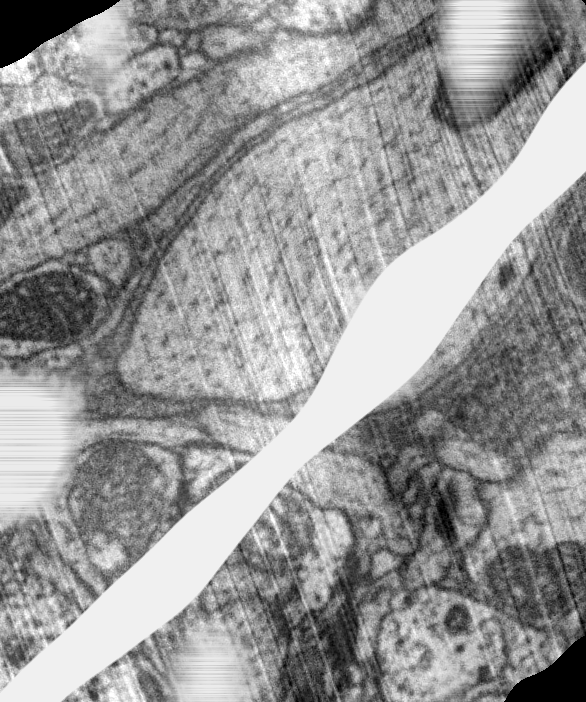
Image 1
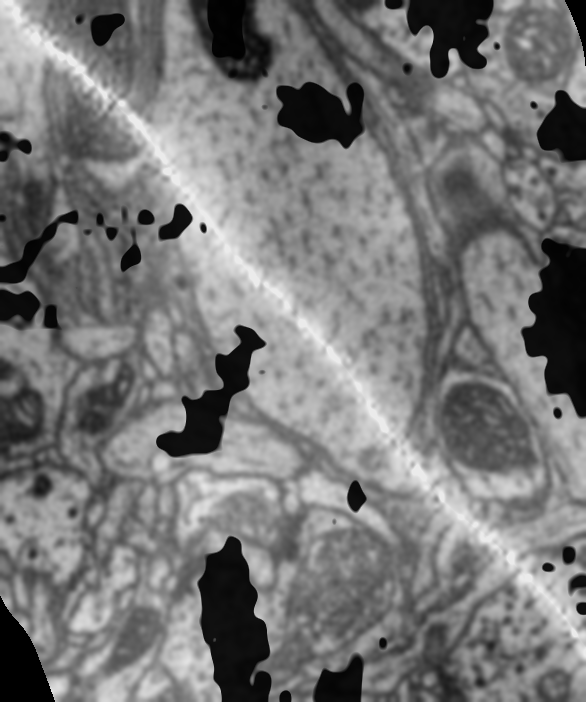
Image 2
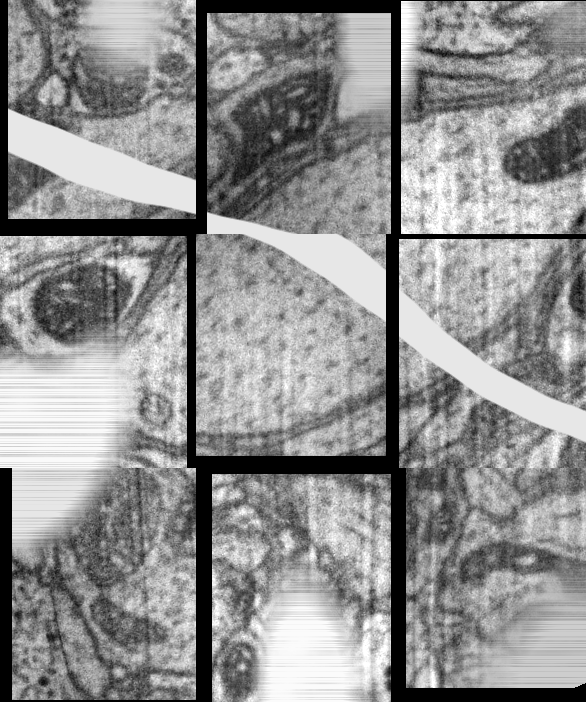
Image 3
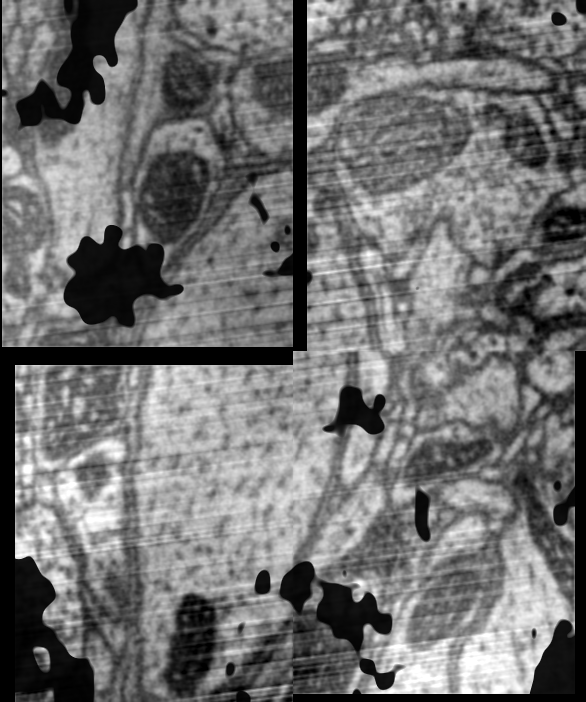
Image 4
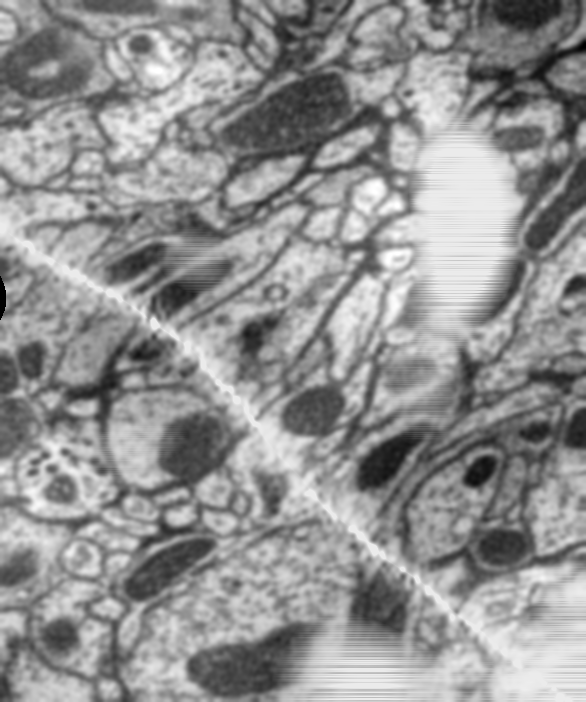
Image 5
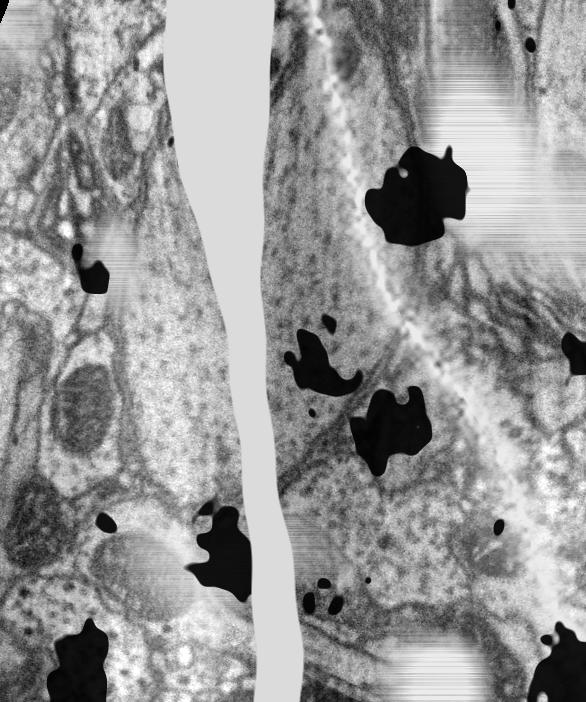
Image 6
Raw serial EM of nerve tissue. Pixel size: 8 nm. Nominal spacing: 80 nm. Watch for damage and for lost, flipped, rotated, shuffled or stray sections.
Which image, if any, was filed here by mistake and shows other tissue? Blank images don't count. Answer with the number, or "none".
5

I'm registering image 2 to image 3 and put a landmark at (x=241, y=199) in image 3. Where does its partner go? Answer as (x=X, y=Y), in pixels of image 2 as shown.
(x=436, y=278)

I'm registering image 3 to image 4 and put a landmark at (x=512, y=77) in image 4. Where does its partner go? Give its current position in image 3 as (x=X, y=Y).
(x=81, y=638)

